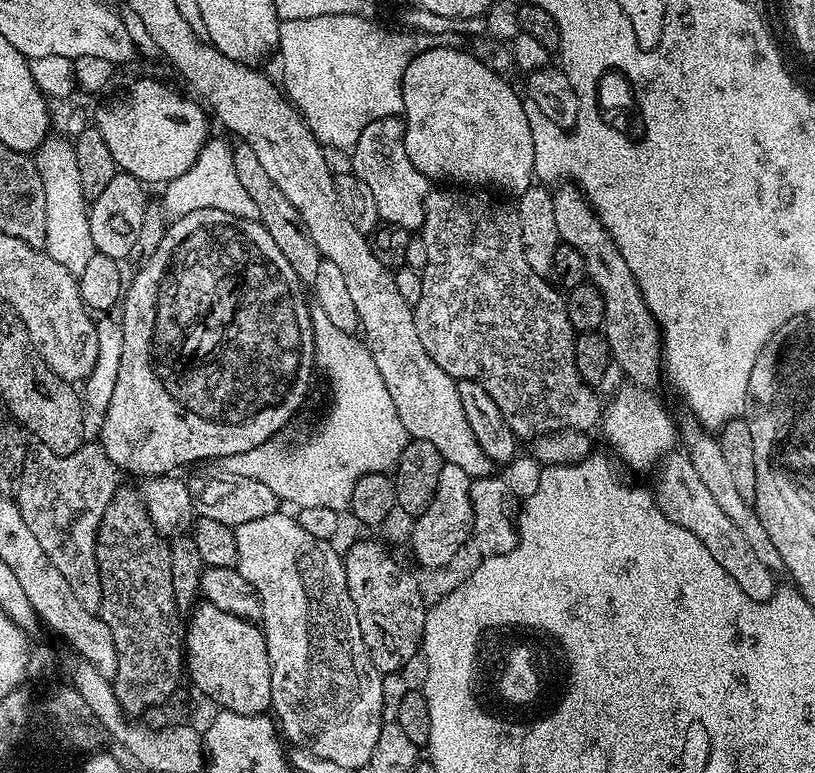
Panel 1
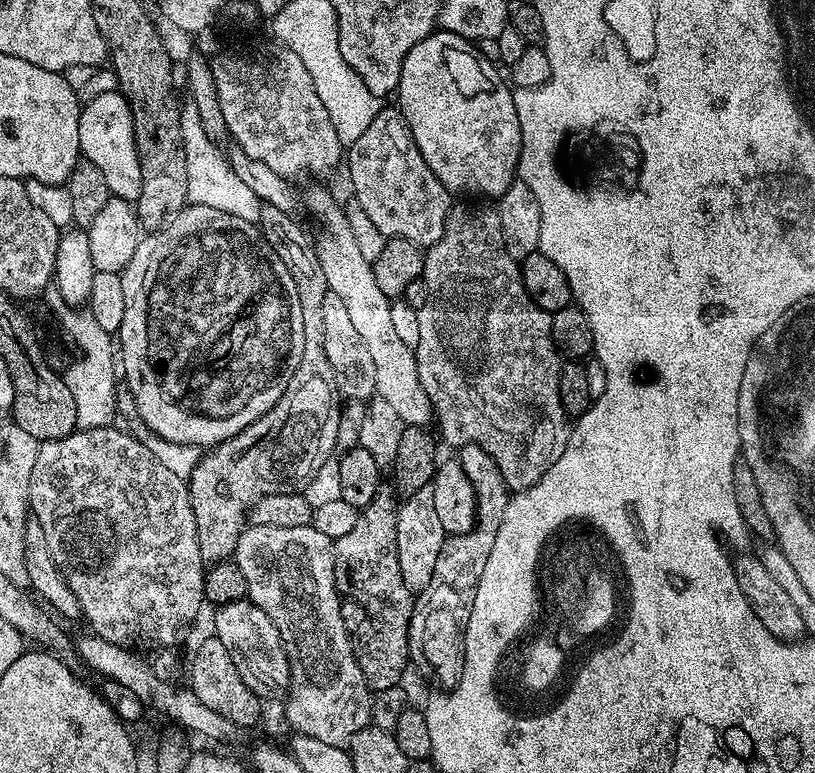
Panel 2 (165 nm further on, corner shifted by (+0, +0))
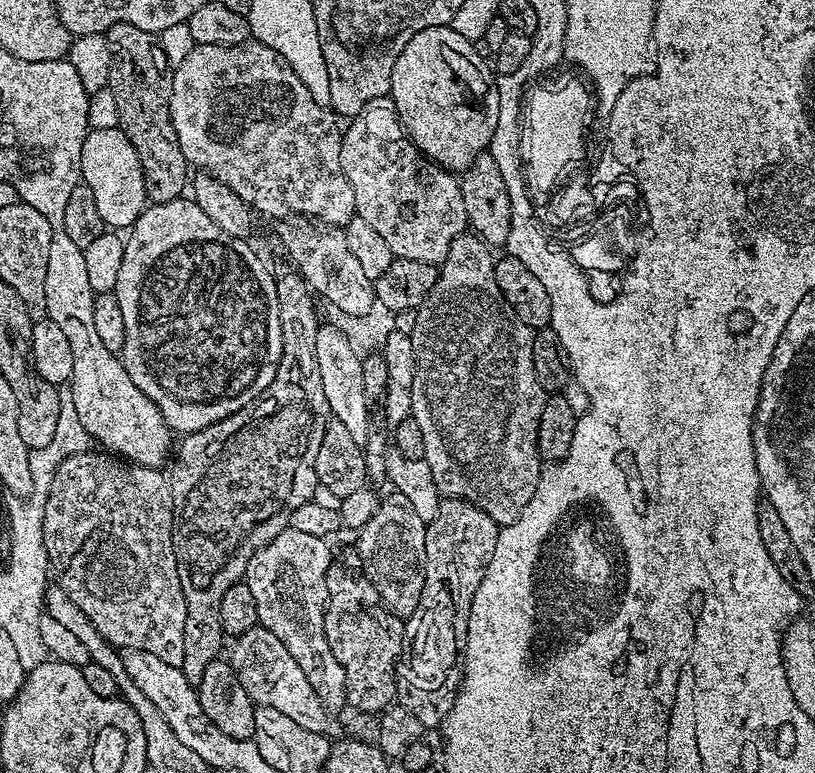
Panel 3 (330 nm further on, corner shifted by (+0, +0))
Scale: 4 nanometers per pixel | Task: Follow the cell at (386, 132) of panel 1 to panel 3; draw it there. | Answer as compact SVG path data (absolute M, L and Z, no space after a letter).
M391 95L366 102L364 109L347 124L340 137L340 157L346 182L350 182L350 190L354 190L356 215L366 218L366 223L381 236L386 246L390 246L393 257L414 258L414 262L430 262L437 266L443 264L450 242L465 235L469 227L459 179L417 150L400 121Z

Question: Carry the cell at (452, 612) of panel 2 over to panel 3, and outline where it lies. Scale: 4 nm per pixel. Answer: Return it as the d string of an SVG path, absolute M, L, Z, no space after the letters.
M445 499L440 505L438 514L433 520L427 521L428 529L426 530L426 562L424 563L424 585L422 586L422 598L420 605L414 610L414 614L407 617L406 620L406 647L402 653L402 663L398 668L398 680L396 685L396 695L398 703L406 710L410 710L410 714L414 714L414 718L418 718L418 722L422 722L425 729L439 729L443 725L444 720L448 717L448 711L452 708L452 701L457 695L457 689L460 687L460 678L462 675L461 665L464 663L464 651L467 648L468 638L468 618L472 603L474 602L474 594L478 590L478 586L482 582L482 578L488 574L488 563L494 554L494 546L496 540L500 536L500 528L490 518L490 514L486 514L481 508L469 502L469 500L453 500Z

